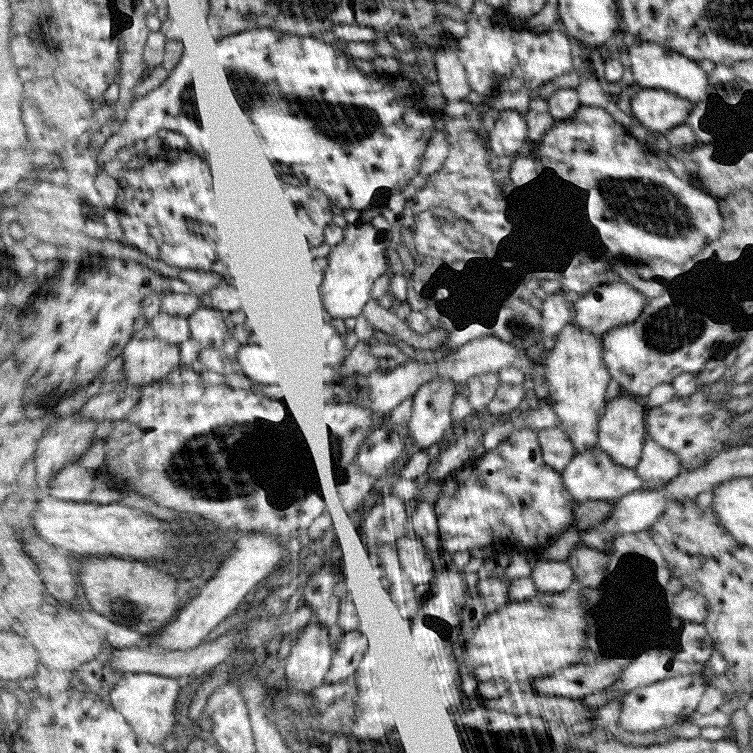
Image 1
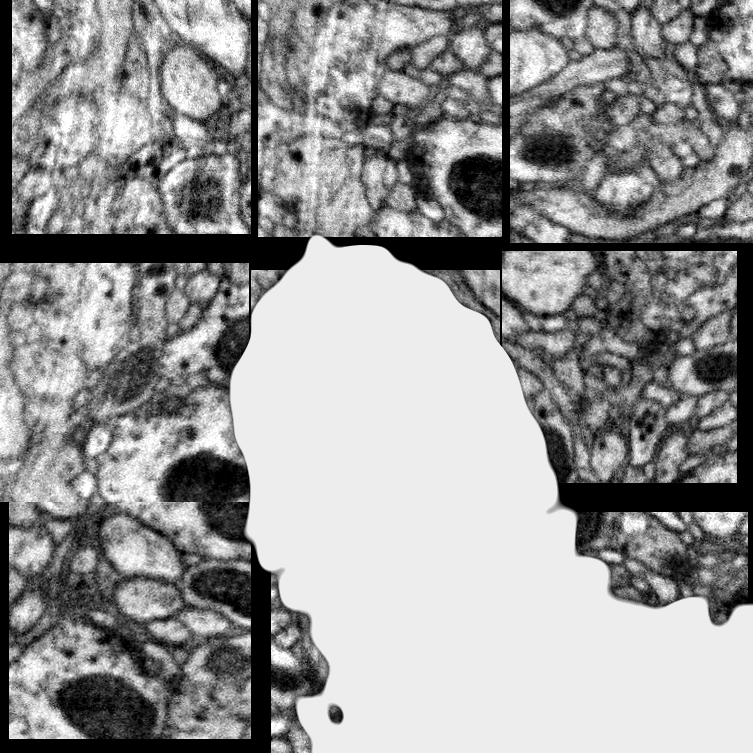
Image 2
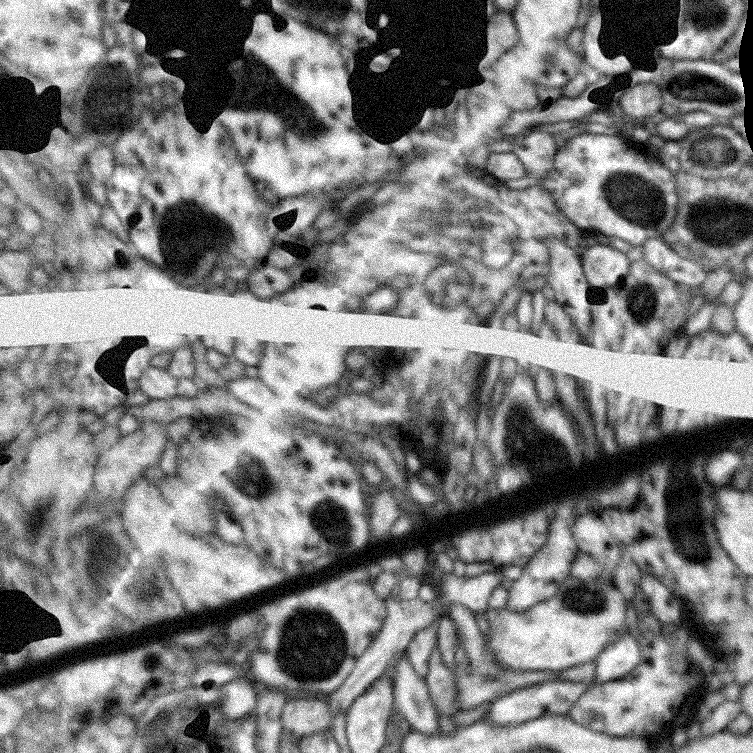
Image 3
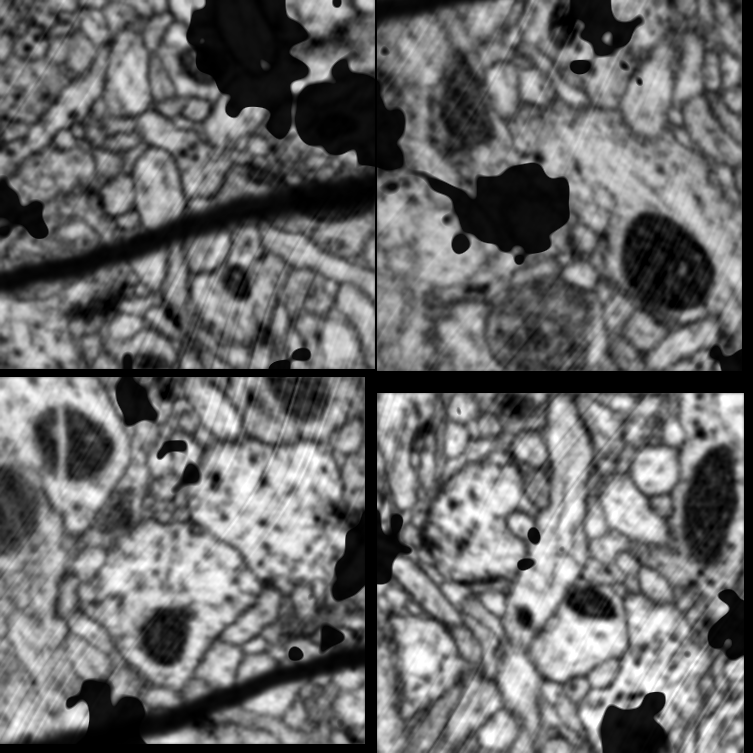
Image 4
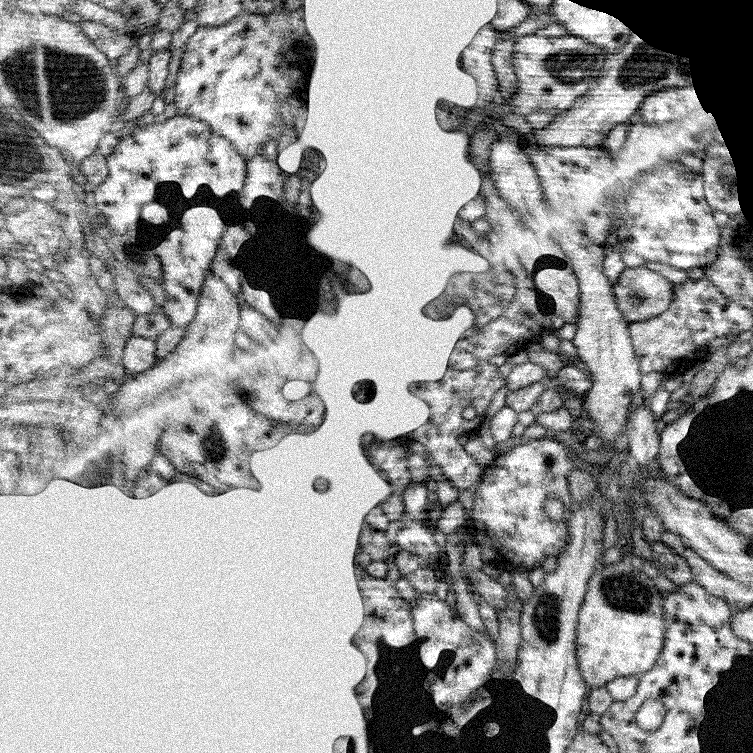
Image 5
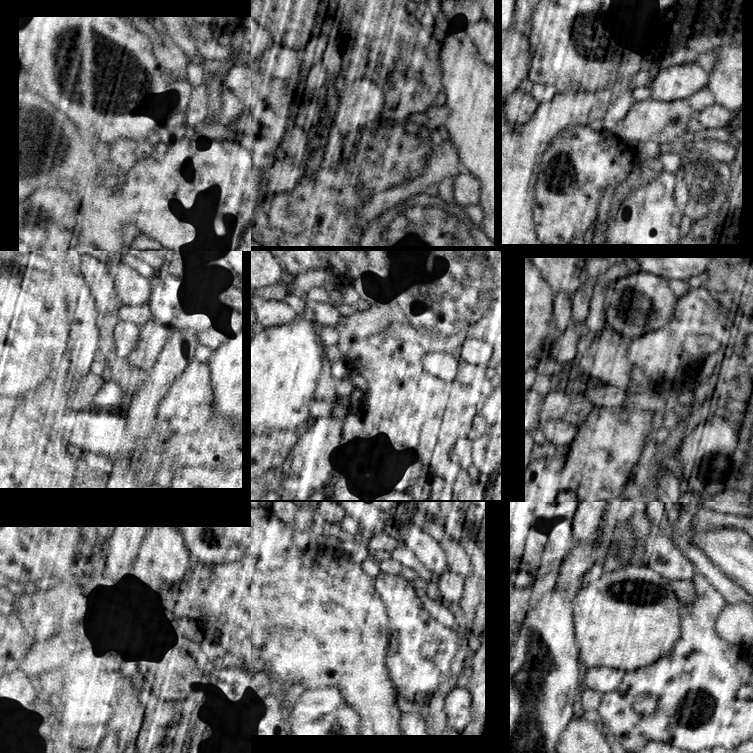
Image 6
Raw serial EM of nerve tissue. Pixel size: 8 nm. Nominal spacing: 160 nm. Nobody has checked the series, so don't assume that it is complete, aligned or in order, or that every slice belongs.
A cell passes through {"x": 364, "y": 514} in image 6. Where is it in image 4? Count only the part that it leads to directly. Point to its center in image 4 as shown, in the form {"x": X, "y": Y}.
{"x": 426, "y": 593}

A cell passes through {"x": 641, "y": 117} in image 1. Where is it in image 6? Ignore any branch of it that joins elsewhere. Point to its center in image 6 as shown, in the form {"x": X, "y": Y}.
{"x": 683, "y": 82}

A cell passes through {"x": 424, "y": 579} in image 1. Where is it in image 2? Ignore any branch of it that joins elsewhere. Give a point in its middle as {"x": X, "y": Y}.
{"x": 671, "y": 77}

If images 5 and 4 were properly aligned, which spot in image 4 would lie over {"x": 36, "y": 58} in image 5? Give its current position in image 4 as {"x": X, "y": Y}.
{"x": 58, "y": 408}

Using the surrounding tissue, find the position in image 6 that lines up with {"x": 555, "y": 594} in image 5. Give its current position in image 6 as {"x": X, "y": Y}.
{"x": 547, "y": 598}

